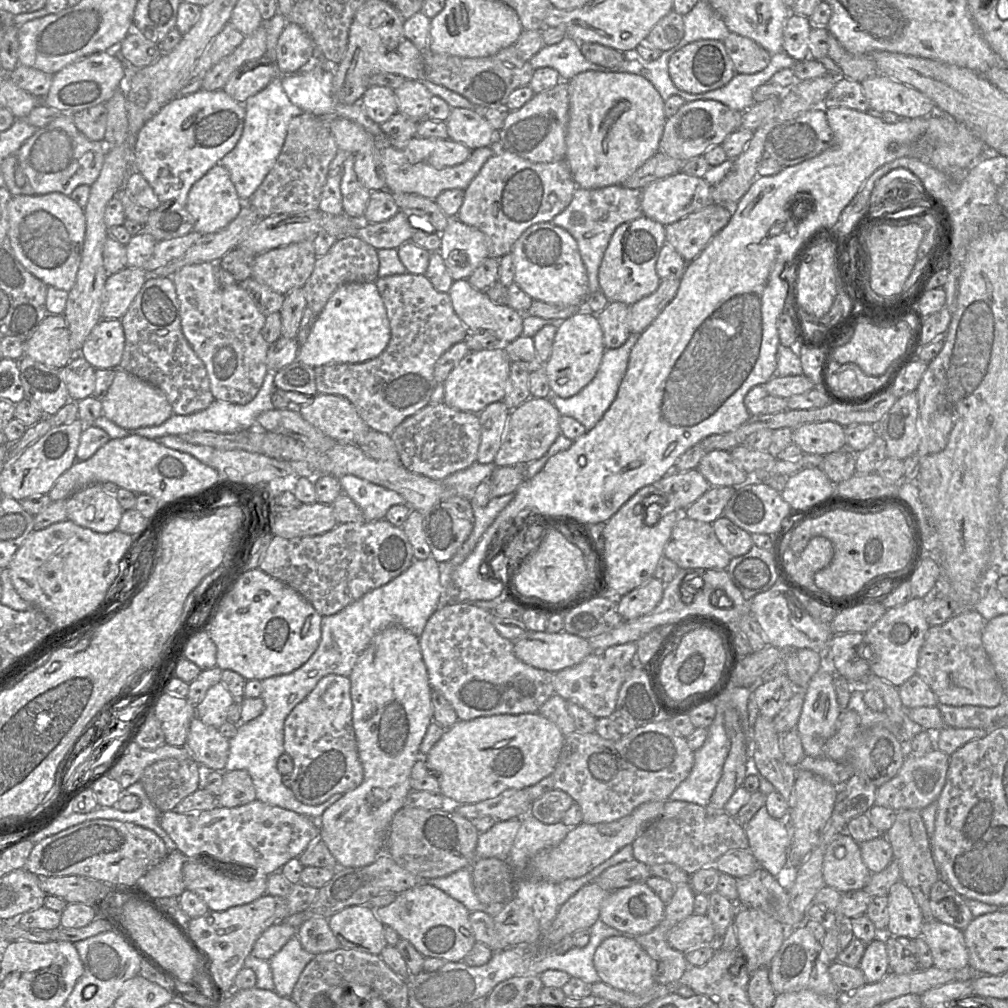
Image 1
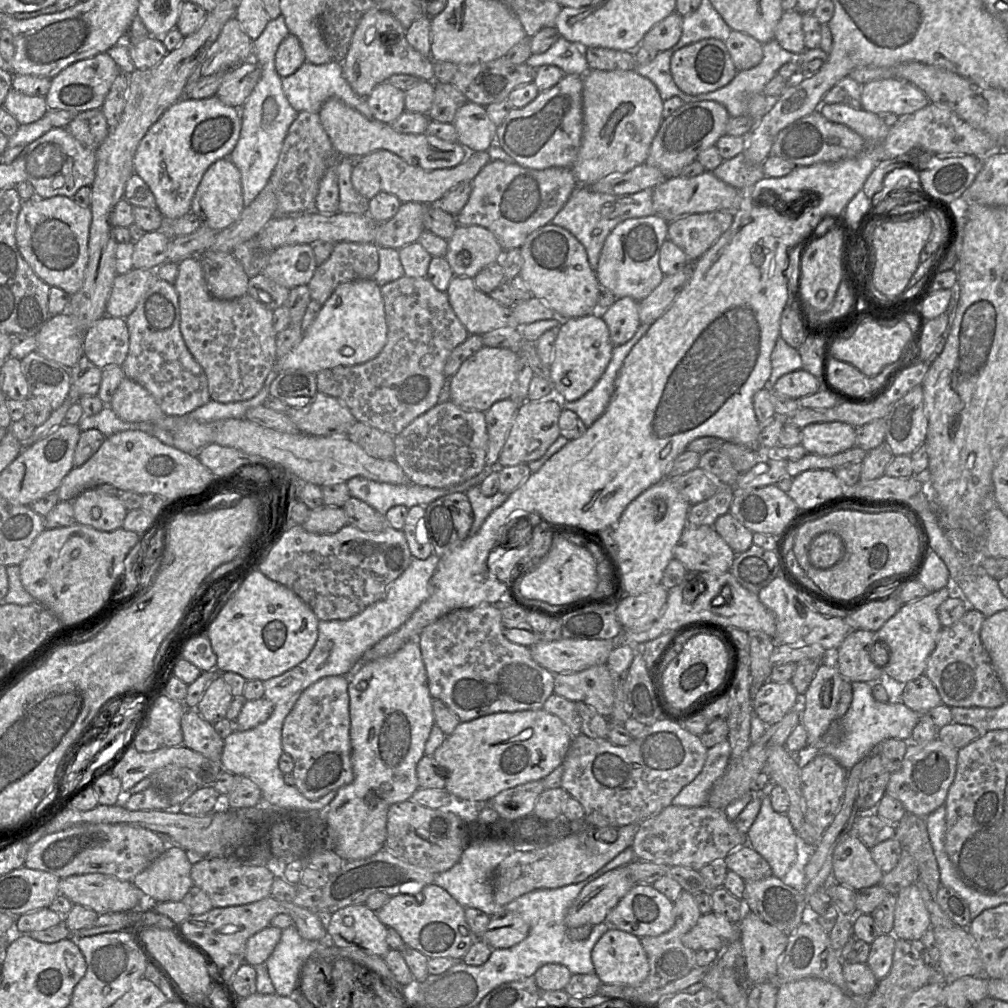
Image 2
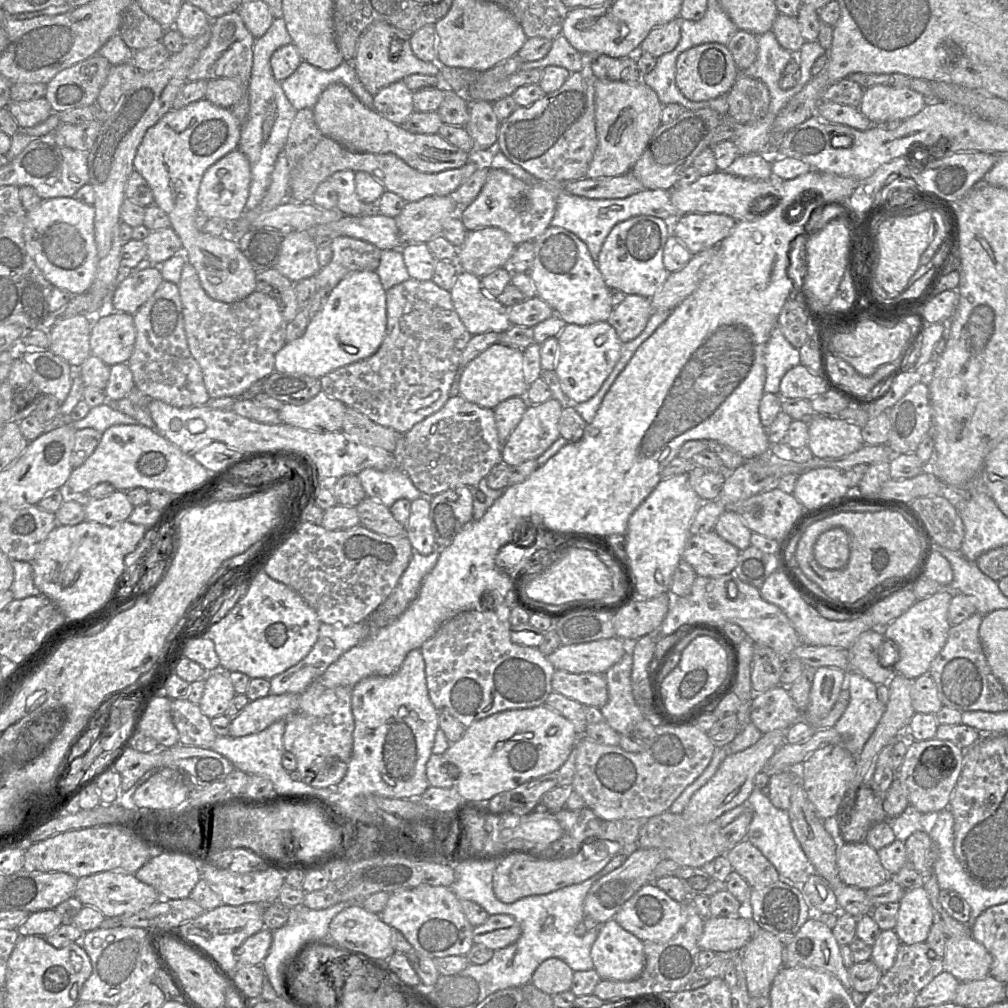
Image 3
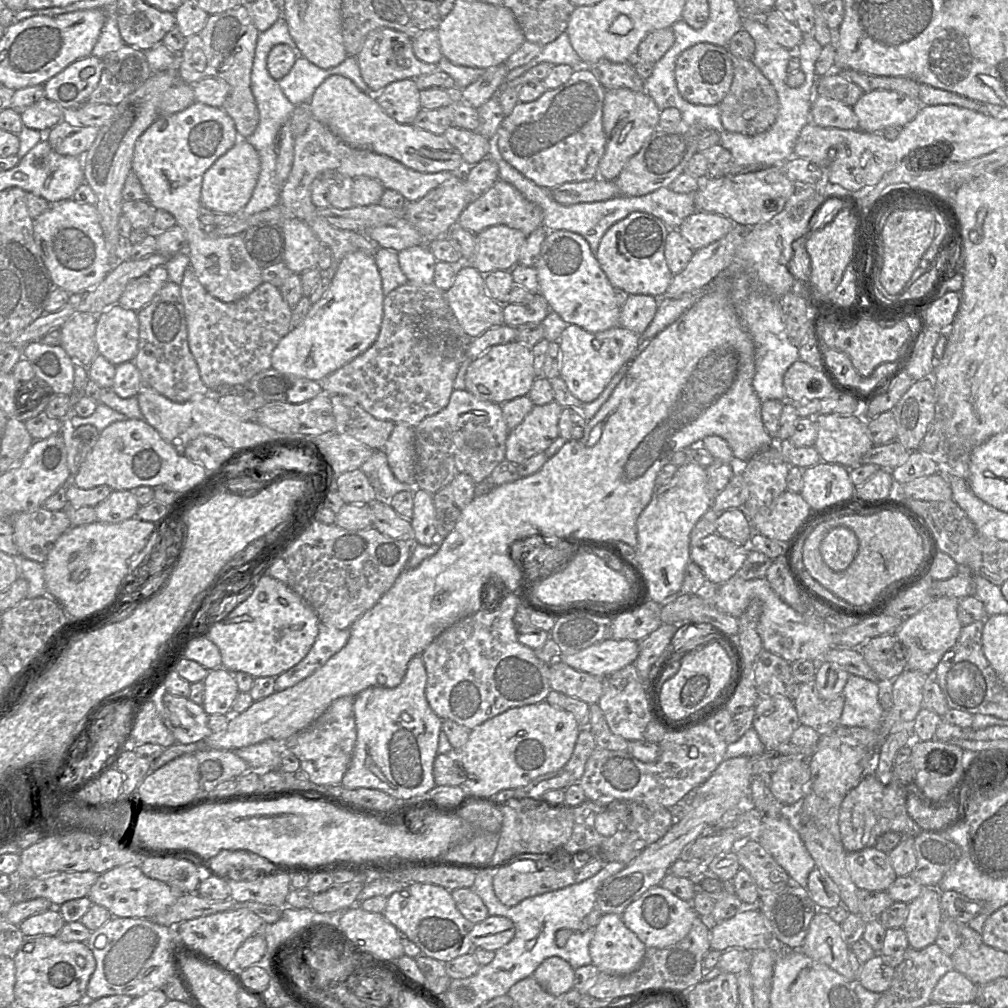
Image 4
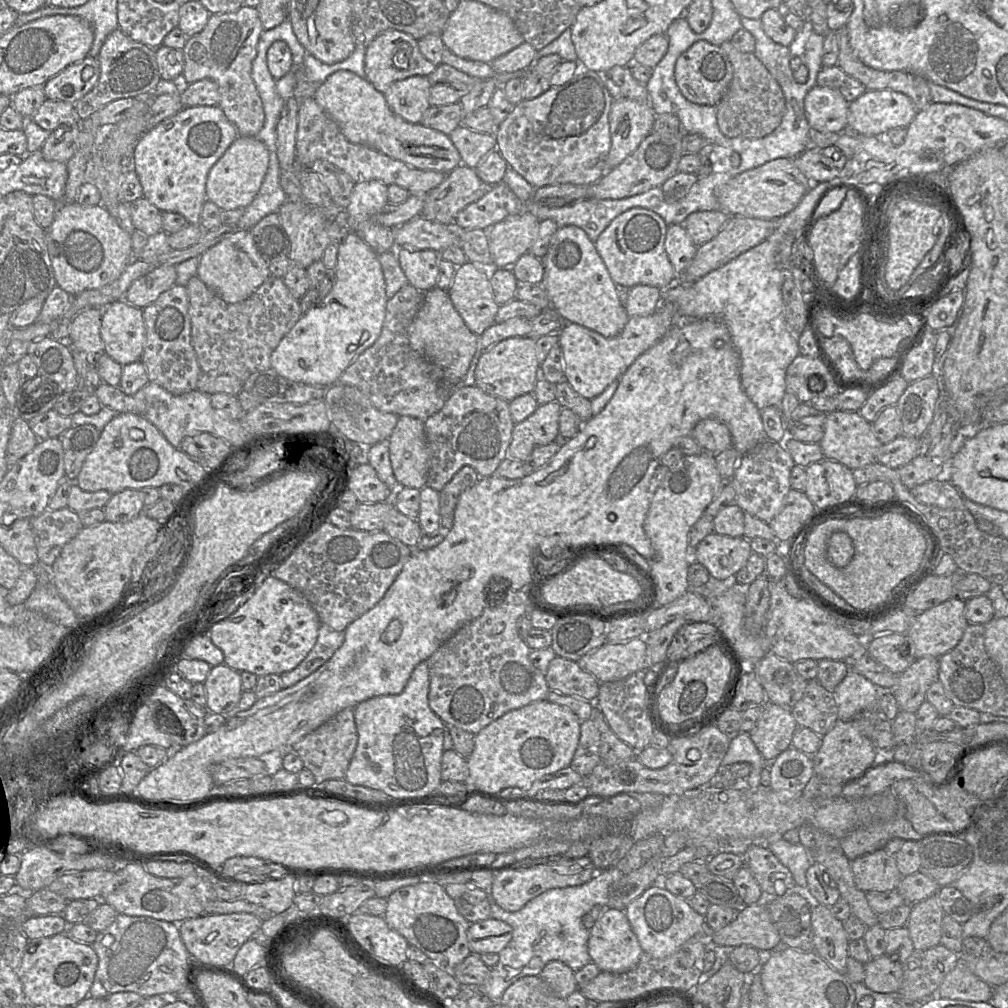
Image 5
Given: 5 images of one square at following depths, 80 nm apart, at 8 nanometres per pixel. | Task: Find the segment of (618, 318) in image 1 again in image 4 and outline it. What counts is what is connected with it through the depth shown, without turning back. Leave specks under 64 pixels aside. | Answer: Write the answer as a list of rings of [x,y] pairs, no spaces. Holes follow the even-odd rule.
[[[629,294],[621,306],[619,325],[641,335],[655,316],[659,297]]]

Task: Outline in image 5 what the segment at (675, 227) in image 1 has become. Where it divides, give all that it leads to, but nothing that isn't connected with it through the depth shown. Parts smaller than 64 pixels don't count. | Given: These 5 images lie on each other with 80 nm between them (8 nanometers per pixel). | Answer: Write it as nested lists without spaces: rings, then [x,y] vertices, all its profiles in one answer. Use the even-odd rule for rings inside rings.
[[[697,211],[690,214],[682,225],[698,247],[714,239],[725,226],[729,217],[723,211]]]

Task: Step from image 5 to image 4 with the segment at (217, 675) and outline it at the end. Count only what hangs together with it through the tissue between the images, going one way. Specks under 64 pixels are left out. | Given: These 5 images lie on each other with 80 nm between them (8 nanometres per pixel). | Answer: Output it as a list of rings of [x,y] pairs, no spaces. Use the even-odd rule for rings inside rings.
[[[221,666],[209,670],[204,678],[202,707],[208,715],[230,714],[239,693],[234,673]]]

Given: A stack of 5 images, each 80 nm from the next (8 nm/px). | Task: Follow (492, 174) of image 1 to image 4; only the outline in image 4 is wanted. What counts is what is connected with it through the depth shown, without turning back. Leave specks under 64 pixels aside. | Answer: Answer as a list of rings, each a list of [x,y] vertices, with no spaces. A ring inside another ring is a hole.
[[[499,179],[490,189],[464,209],[457,224],[476,235],[489,227],[506,225],[529,236],[543,225],[543,212],[538,205],[527,200],[511,184]]]

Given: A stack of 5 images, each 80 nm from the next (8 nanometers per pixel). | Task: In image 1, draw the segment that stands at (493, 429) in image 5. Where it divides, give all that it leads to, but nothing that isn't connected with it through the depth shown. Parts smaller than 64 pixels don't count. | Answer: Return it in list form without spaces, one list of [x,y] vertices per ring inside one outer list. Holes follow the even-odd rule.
[[[445,403],[429,404],[406,418],[390,436],[406,469],[433,480],[443,480],[477,462],[481,426],[476,413],[459,411]]]

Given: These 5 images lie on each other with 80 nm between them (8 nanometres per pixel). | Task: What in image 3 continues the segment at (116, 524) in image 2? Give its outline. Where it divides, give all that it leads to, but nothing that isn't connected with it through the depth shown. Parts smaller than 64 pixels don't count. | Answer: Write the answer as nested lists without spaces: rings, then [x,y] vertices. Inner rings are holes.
[[[117,491],[101,499],[88,500],[84,503],[85,520],[104,525],[126,520],[134,506],[129,502],[125,491]]]

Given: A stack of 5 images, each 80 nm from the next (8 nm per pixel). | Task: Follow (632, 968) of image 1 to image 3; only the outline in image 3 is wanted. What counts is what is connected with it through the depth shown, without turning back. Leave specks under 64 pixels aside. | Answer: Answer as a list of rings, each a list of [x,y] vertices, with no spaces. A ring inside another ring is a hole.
[[[614,919],[600,926],[598,936],[590,951],[594,969],[601,979],[630,981],[637,978],[645,965],[643,941],[623,929]]]

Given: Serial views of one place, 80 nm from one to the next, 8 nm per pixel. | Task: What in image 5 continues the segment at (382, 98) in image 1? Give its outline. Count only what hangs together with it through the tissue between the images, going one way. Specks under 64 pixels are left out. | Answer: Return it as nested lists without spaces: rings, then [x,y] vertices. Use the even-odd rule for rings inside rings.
[[[411,76],[392,83],[384,93],[389,108],[412,124],[421,124],[422,117],[430,107],[431,84],[425,76]]]

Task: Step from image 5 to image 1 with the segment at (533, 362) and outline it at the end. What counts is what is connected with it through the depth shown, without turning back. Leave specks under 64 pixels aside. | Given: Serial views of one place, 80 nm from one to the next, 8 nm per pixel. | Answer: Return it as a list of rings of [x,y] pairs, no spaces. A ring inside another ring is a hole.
[[[504,348],[469,352],[444,381],[444,403],[459,411],[479,414],[489,404],[503,400],[510,366],[511,361]]]

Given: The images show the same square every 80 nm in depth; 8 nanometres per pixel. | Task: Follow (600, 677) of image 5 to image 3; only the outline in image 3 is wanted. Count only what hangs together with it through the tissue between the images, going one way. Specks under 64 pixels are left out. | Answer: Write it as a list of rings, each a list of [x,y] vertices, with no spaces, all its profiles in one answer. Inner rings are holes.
[[[612,637],[587,643],[560,645],[547,659],[555,669],[570,673],[605,674],[627,651],[630,651],[630,644],[618,637]]]

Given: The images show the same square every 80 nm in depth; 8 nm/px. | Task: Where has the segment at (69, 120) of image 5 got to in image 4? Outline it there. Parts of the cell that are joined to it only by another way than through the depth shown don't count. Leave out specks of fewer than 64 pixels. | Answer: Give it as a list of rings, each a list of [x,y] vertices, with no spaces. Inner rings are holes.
[[[42,98],[20,112],[20,117],[25,127],[47,132],[66,119],[66,111],[55,101]]]

